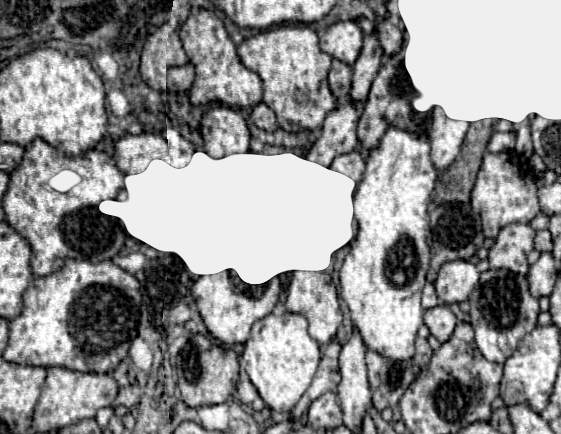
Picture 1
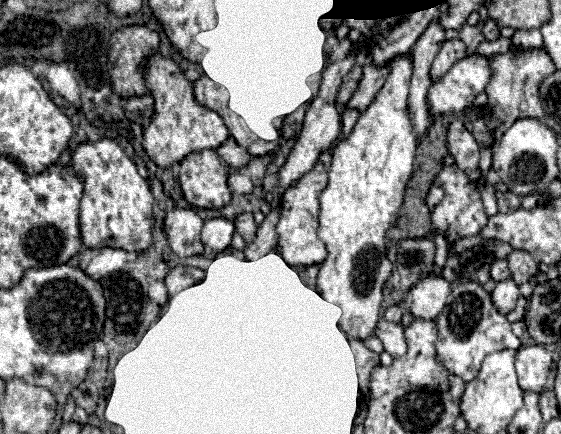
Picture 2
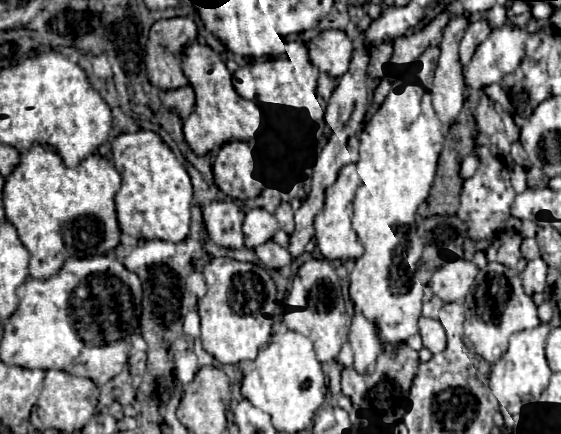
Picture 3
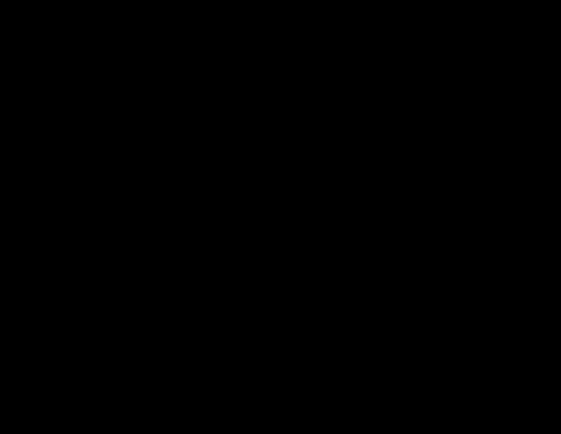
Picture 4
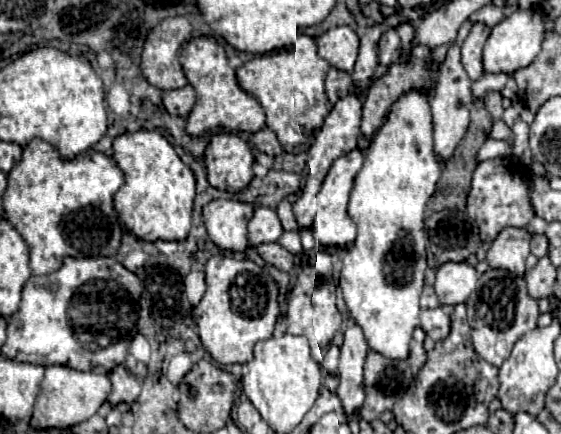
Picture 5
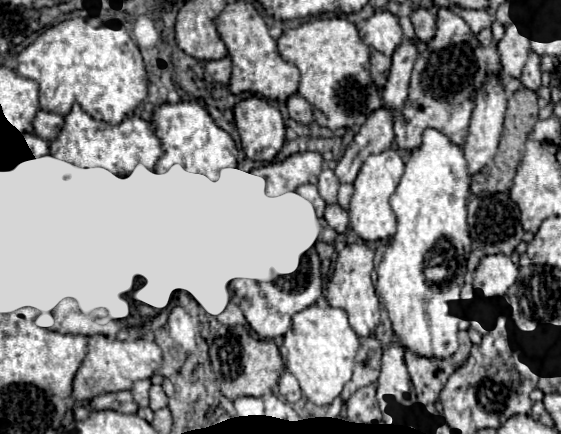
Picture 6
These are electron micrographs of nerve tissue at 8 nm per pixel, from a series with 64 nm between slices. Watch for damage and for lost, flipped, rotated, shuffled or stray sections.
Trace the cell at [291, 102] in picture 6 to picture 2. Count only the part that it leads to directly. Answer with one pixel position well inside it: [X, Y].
[230, 151]

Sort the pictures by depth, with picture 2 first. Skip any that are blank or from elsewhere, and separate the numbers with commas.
2, 3, 5, 1, 6

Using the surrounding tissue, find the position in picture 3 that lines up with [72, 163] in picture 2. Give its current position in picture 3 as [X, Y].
[110, 156]

